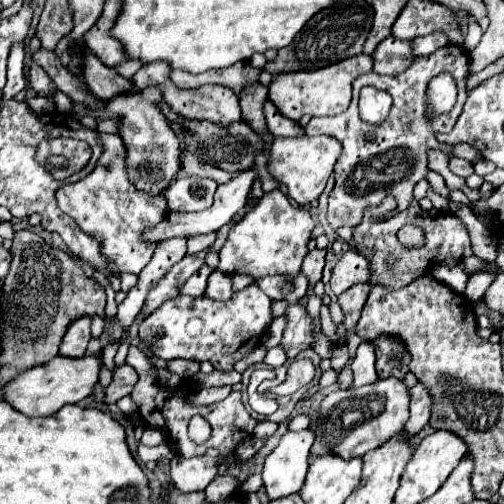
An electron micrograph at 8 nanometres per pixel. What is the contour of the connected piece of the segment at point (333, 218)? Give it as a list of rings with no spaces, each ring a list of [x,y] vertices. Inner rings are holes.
[[[445,45],[437,49],[435,53],[427,57],[417,57],[415,63],[401,75],[397,77],[383,77],[383,75],[361,75],[353,81],[353,101],[349,109],[341,115],[335,117],[319,117],[311,119],[309,125],[305,127],[305,133],[309,135],[333,135],[341,141],[343,151],[341,157],[335,163],[335,187],[329,195],[329,209],[327,209],[327,221],[331,223],[333,229],[339,227],[357,227],[362,222],[363,215],[367,209],[377,207],[385,197],[395,197],[397,207],[386,214],[386,218],[400,213],[407,209],[407,205],[413,201],[413,187],[427,177],[429,173],[429,151],[439,149],[445,155],[453,157],[451,145],[439,143],[435,139],[435,129],[433,125],[425,119],[425,89],[431,77],[449,71],[459,87],[459,101],[455,103],[453,111],[447,115],[437,117],[435,121],[443,121],[447,131],[451,131],[451,125],[455,125],[457,117],[463,111],[463,103],[467,97],[467,87],[465,81],[469,77],[469,55],[459,47],[459,45]],[[365,85],[381,87],[393,97],[393,107],[391,115],[387,121],[379,125],[369,125],[361,121],[357,113],[357,99],[360,91]]]

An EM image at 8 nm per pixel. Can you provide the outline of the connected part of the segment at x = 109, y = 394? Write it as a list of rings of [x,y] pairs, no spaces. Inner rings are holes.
[[[121,365],[115,369],[111,385],[105,389],[105,401],[107,403],[117,403],[121,397],[127,397],[133,387],[137,385],[137,371],[131,365]]]

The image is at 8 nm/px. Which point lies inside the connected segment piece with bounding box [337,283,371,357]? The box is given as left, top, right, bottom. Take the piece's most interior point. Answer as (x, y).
(351, 301)

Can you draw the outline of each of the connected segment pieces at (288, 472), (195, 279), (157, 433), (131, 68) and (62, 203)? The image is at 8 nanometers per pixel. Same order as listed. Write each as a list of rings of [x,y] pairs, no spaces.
[[[311,429],[289,431],[265,459],[263,483],[269,499],[287,497],[303,487],[315,435]]]
[[[203,265],[195,275],[191,275],[189,277],[189,281],[181,287],[181,293],[185,293],[185,295],[191,295],[191,297],[199,297],[199,295],[203,295],[203,291],[205,291],[205,283],[207,283],[207,277],[211,275],[211,267],[207,267],[207,265]]]
[[[148,427],[144,431],[140,442],[146,446],[156,446],[166,441],[166,435],[160,429]]]
[[[131,59],[131,61],[125,61],[125,63],[121,63],[121,65],[117,65],[117,71],[123,75],[123,77],[127,77],[127,79],[131,79],[135,73],[137,73],[137,69],[142,67],[143,63],[137,59]]]
[[[97,133],[103,147],[95,169],[81,181],[63,185],[55,193],[59,209],[67,213],[89,237],[99,239],[101,255],[113,263],[119,271],[139,273],[152,258],[157,244],[146,243],[141,236],[143,230],[154,227],[167,216],[167,201],[159,195],[139,191],[127,179],[127,149],[119,133]]]

